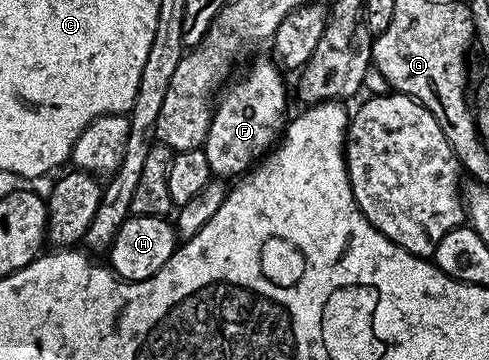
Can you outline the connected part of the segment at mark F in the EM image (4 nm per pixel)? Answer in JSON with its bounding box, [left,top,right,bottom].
[201,57,289,180]

